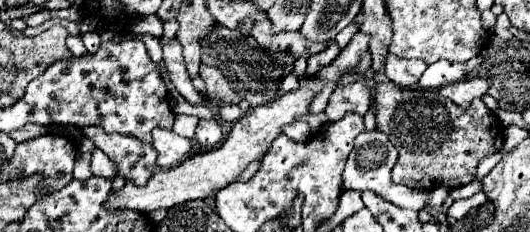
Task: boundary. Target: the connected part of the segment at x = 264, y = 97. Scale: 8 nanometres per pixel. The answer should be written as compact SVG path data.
M214 26L212 32L202 40L202 64L220 68L232 90L250 106L268 104L282 96L284 90L280 84L294 70L294 58L288 52L266 50L254 38L244 36L238 30L226 30L224 26Z

